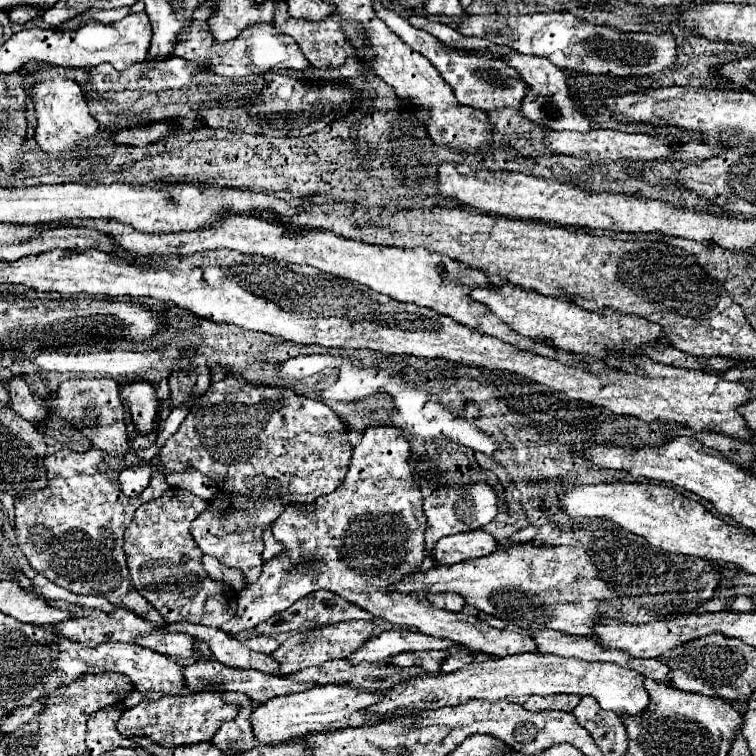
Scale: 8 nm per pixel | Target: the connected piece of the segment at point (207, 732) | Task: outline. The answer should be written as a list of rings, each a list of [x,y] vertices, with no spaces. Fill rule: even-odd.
[[[193,693],[185,697],[163,697],[157,701],[141,701],[137,707],[123,711],[117,729],[119,733],[131,733],[143,729],[147,737],[163,747],[173,745],[191,745],[211,741],[215,731],[225,723],[235,719],[239,707],[233,703],[225,703],[217,693]]]

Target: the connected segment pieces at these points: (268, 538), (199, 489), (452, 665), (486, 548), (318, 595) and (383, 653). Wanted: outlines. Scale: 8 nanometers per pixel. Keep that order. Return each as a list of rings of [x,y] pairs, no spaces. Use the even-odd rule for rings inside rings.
[[[271,525],[267,527],[267,531],[263,533],[263,541],[265,541],[265,551],[263,551],[263,563],[267,563],[269,559],[273,559],[273,557],[277,557],[285,547],[283,547],[283,543],[279,543],[279,541],[275,541],[275,537],[273,537],[273,533],[271,533]]]
[[[189,467],[187,471],[179,473],[179,475],[167,475],[167,481],[171,487],[177,489],[187,489],[197,497],[203,497],[205,501],[211,501],[217,495],[217,487],[211,483],[211,479],[203,477],[199,471],[195,471],[193,467]]]
[[[467,649],[457,651],[457,653],[449,655],[447,661],[443,661],[441,673],[453,673],[453,671],[463,669],[463,667],[467,667],[469,663],[479,661],[479,659],[489,659],[489,655],[485,655],[485,653],[481,653],[481,651],[467,651]]]
[[[483,529],[449,535],[435,545],[435,565],[455,565],[467,559],[485,557],[497,551],[497,541]]]
[[[315,591],[309,597],[299,599],[289,609],[273,615],[269,621],[263,621],[255,627],[259,635],[279,635],[289,633],[295,629],[311,627],[315,623],[327,625],[327,623],[339,623],[345,619],[375,619],[369,611],[351,605],[349,601],[337,597],[329,591]]]
[[[393,629],[393,631],[383,631],[381,635],[371,637],[347,659],[351,665],[359,665],[363,661],[389,659],[405,651],[429,651],[429,649],[463,649],[463,647],[455,643],[447,643],[447,639],[435,639],[435,637],[423,635],[419,631]]]

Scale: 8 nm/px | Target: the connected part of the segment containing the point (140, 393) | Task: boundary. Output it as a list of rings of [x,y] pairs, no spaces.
[[[135,379],[129,383],[121,383],[121,399],[129,407],[131,423],[137,427],[141,435],[151,435],[157,433],[155,423],[159,419],[159,397],[157,389],[151,381]]]

